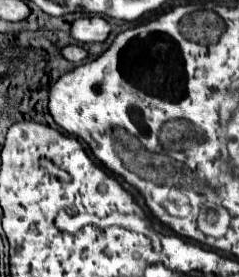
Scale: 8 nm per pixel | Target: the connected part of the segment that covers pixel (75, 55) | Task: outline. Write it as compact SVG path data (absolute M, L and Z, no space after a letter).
M67 45L67 47L63 49L63 57L69 59L69 61L73 61L73 63L85 61L87 55L89 55L89 53L87 53L83 47L79 47L79 45Z

